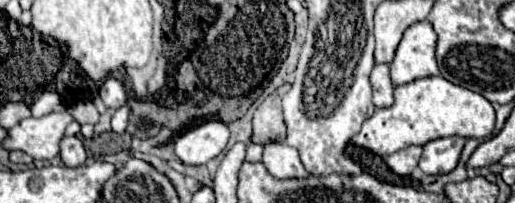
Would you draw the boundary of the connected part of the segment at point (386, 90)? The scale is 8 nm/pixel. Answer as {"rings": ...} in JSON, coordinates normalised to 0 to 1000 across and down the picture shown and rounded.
{"rings":[[[728,315],[720,355],[720,414],[724,414],[724,512],[732,532],[763,522],[763,414],[755,384],[751,315]]]}

